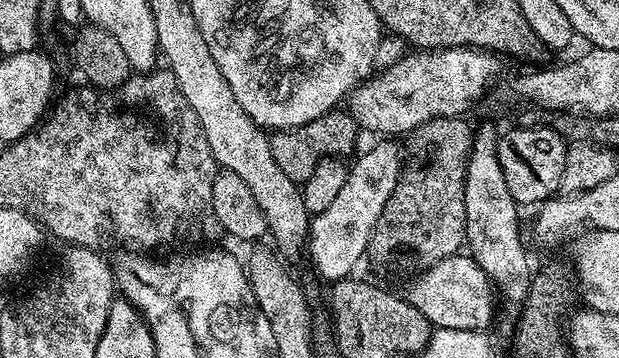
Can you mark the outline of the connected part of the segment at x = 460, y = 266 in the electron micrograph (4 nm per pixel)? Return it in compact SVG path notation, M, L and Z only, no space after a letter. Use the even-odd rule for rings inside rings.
M467 254L442 258L425 272L413 275L408 284L406 299L418 310L433 329L470 330L484 332L492 324L492 315L498 312L498 300L488 275Z

